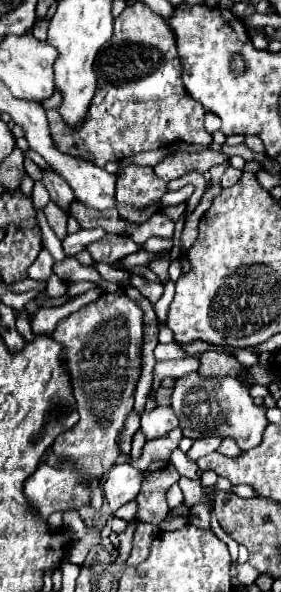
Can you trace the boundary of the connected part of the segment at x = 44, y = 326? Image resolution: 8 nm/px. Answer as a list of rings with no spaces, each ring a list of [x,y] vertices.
[[[94,288],[86,291],[84,295],[60,305],[60,307],[52,307],[52,309],[38,309],[34,313],[34,319],[32,319],[32,331],[34,335],[50,335],[52,329],[56,327],[56,323],[64,317],[68,317],[70,313],[78,311],[80,307],[84,307],[86,303],[91,303],[98,299],[102,295],[103,290],[100,288]]]

